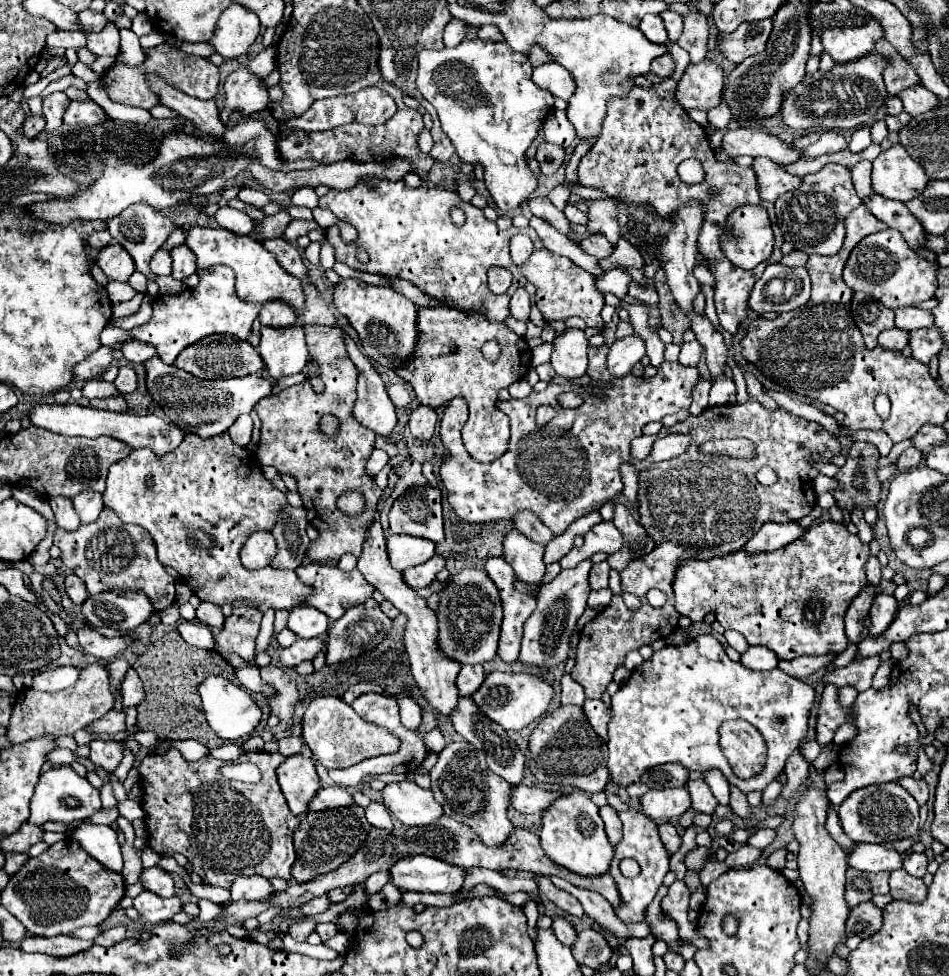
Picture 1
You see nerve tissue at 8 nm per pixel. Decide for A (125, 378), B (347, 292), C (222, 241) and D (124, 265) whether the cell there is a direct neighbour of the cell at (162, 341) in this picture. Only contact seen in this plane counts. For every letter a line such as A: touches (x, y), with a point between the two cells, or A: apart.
A: apart
B: apart
C: touches (235, 282)
D: apart

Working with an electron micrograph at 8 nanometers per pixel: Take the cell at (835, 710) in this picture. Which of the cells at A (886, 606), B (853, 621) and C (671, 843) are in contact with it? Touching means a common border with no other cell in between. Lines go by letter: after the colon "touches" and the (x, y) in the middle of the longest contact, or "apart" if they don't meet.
A: apart
B: apart
C: apart

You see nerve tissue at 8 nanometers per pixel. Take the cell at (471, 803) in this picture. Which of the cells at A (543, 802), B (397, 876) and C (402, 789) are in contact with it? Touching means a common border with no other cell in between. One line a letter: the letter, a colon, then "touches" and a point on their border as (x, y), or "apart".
A: touches (509, 795)
B: apart
C: touches (437, 801)

